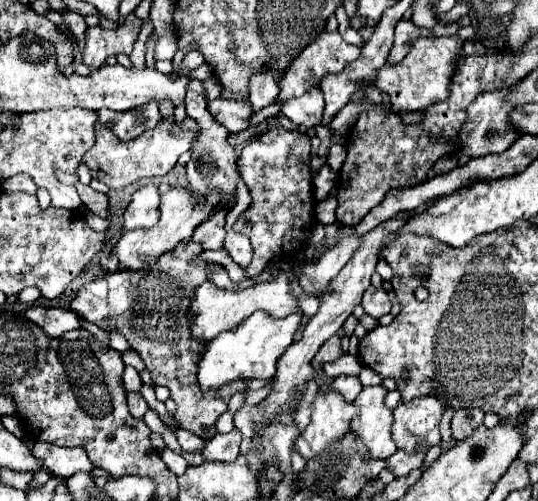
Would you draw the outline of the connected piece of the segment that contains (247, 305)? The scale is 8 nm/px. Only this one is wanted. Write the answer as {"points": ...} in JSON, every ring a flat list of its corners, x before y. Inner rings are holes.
{"points":[[287,270,279,272,279,278,275,282,267,282,267,284,257,284,253,288,247,288,243,292,223,292,219,288,215,288,211,282,205,282,203,286,197,288,193,304,191,304,191,332,193,338,203,338,203,340,213,340,217,334,225,332,225,330,235,330,241,320,245,320,249,314,257,312,257,310,265,310,269,312,273,318,283,318,285,314,293,314,299,312,299,304,297,300,289,294,289,284,287,284]]}

